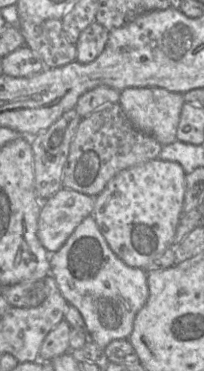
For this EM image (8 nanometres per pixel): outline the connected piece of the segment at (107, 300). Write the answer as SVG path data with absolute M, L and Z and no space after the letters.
M93 216L84 218L63 247L50 255L50 273L67 303L81 313L89 339L100 349L113 340L128 339L136 314L148 300L147 272L128 266L111 250Z

